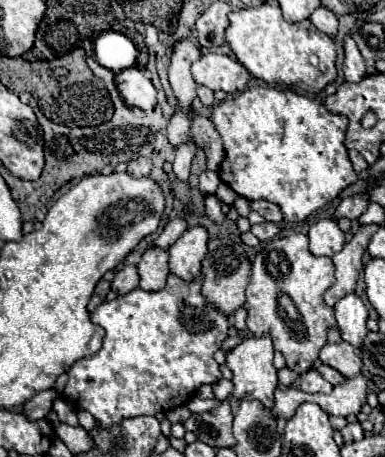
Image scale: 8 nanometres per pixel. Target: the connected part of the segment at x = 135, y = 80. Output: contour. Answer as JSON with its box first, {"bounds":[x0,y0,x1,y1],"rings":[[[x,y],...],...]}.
{"bounds":[116,67,156,111],"rings":[[[136,67],[122,69],[120,73],[116,73],[116,85],[126,105],[140,107],[146,111],[156,107],[156,89],[140,69]]]}

